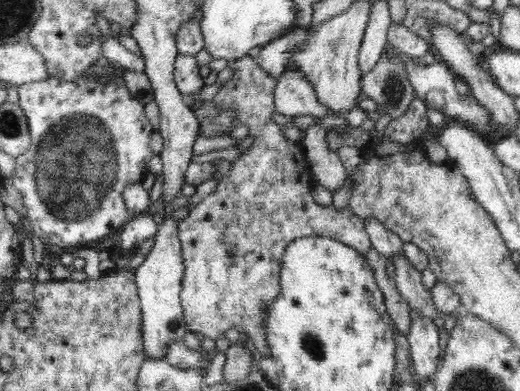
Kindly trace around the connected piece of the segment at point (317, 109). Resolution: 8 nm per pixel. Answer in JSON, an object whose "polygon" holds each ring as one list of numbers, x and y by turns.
{"polygon":[[292,65,291,69,287,69,276,80,274,111,285,117,311,115,319,118,327,114,339,116,317,101,313,86,304,78,302,71]]}

